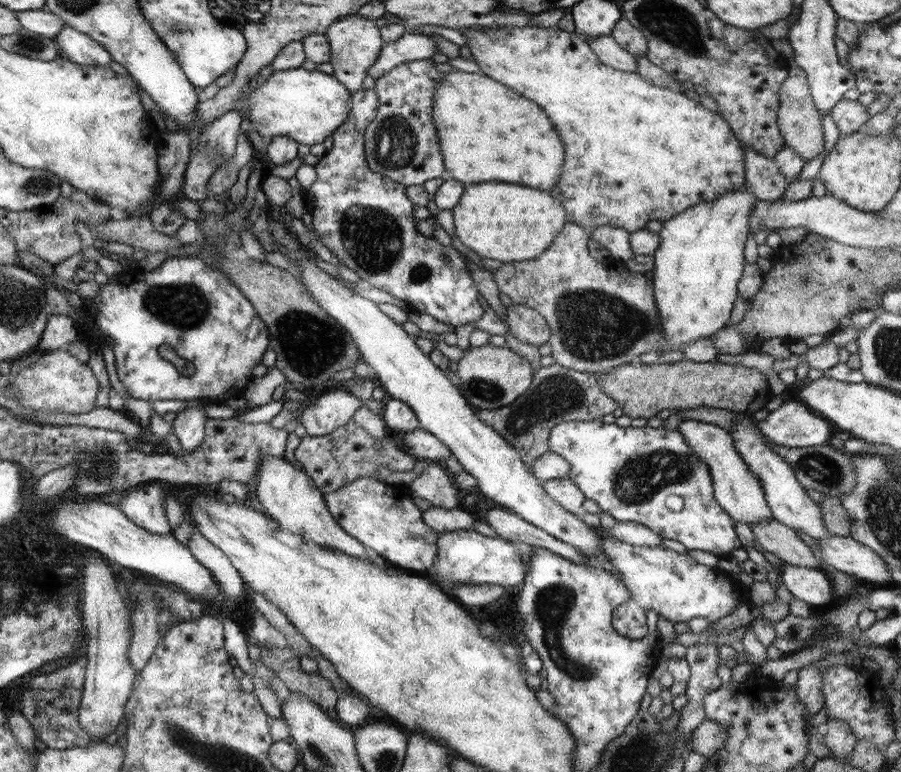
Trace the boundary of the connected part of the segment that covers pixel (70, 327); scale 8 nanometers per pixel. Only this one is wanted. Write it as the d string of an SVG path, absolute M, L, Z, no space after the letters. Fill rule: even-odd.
M50 314L47 320L47 328L41 337L41 341L38 344L38 350L40 353L48 353L62 346L66 347L66 344L78 340L80 336L80 329L78 324L65 314Z

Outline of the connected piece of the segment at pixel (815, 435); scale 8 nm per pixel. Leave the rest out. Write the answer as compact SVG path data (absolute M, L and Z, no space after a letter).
M798 399L784 402L757 424L768 441L788 448L829 445L832 436L832 426Z

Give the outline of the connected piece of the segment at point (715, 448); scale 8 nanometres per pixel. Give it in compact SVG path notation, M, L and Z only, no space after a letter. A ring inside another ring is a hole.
M684 419L677 430L696 457L708 465L708 471L712 476L714 498L733 520L739 520L752 526L764 519L774 519L760 481L742 461L742 457L734 448L734 439L730 437L726 429L698 420Z

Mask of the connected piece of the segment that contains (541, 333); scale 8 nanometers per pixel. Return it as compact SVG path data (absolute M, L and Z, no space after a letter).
M512 303L506 309L506 324L516 338L537 347L549 342L552 336L550 327L537 310L518 303Z

